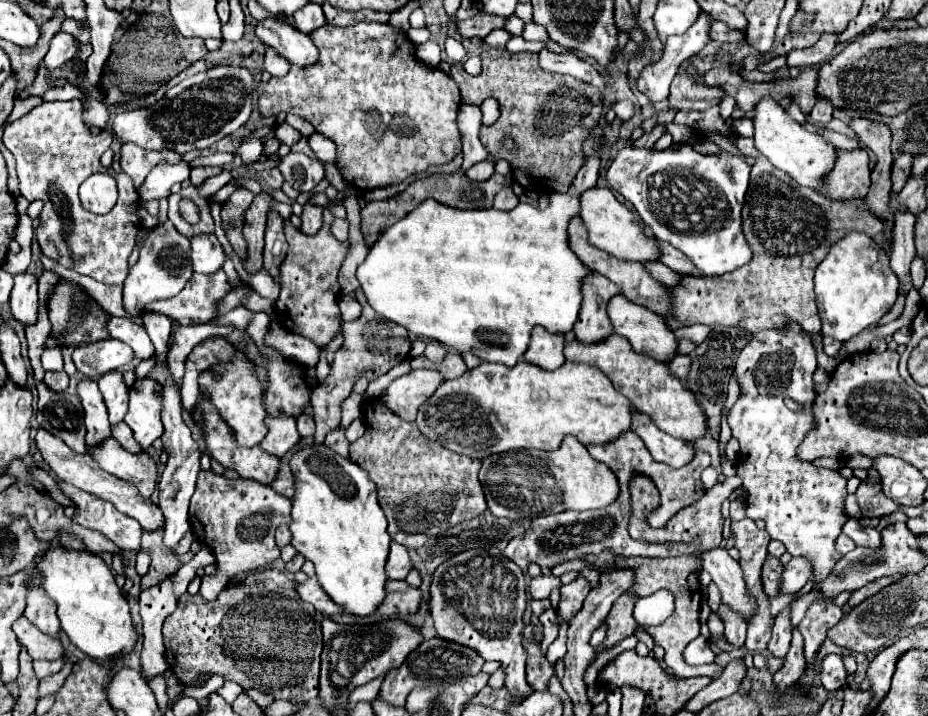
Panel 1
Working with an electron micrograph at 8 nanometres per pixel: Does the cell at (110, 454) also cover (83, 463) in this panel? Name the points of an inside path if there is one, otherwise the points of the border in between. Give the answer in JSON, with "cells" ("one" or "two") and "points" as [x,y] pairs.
{"cells":"two","points":[[87,451],[100,465],[100,468],[109,472],[112,476],[120,478],[120,480],[131,482],[144,498],[150,499]]}

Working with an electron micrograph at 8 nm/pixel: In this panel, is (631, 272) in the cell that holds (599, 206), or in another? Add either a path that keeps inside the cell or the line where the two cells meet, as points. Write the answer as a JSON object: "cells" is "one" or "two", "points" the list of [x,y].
{"cells":"two","points":[[579,217],[588,229],[588,240],[594,246],[605,250],[609,255],[615,256],[617,259],[644,265]]}

